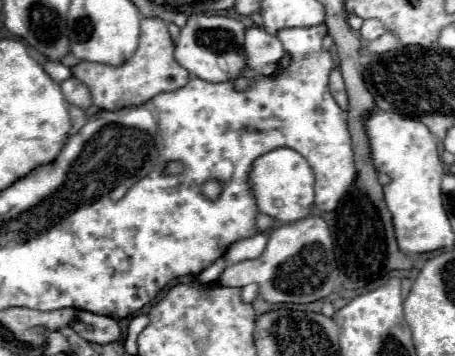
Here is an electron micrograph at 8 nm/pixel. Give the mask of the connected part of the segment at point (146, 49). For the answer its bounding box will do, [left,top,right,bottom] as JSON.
[73,18,189,110]

